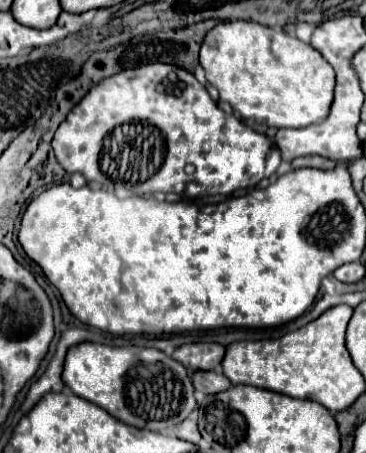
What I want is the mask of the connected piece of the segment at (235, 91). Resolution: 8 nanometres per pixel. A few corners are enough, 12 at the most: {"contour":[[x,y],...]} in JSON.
{"contour":[[253,21],[217,23],[207,81],[243,119],[305,127],[329,115],[335,71]]}

